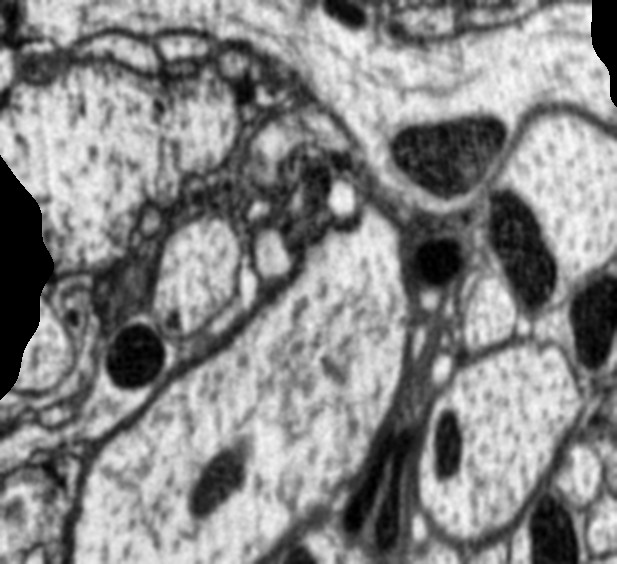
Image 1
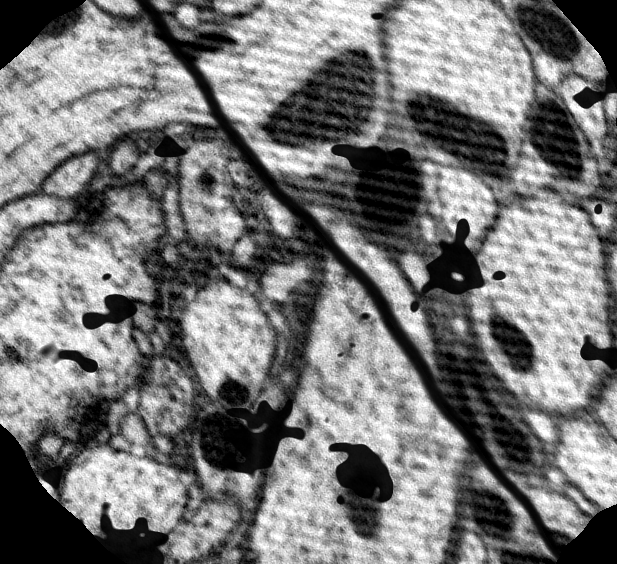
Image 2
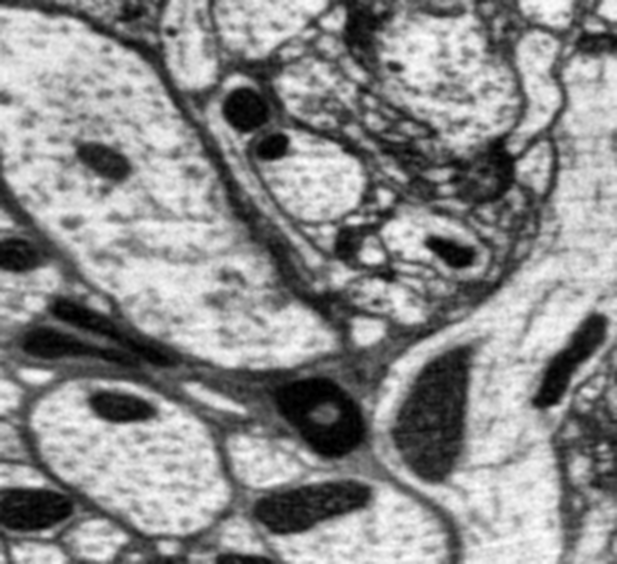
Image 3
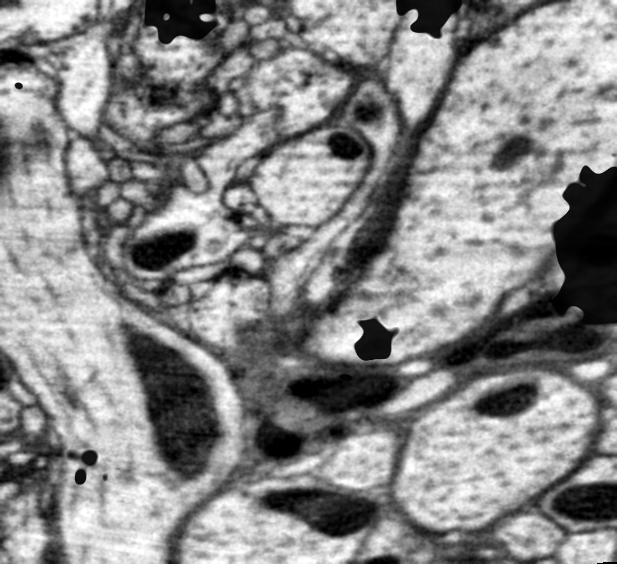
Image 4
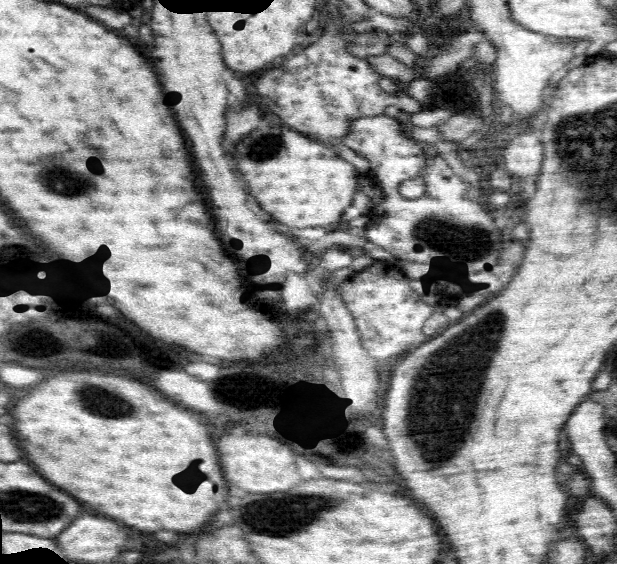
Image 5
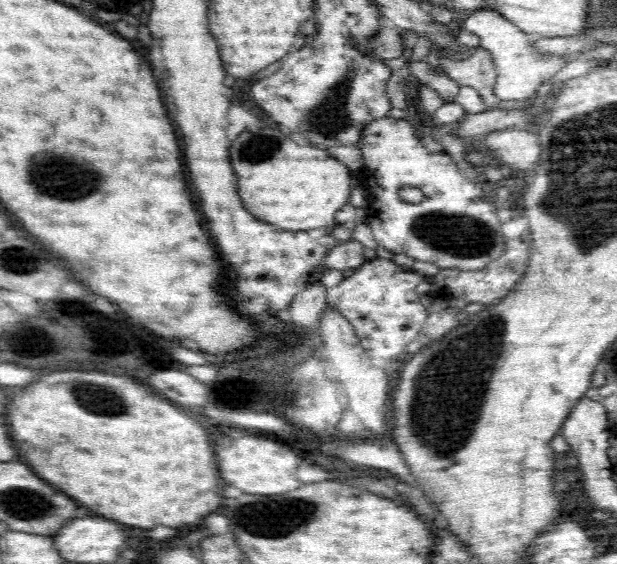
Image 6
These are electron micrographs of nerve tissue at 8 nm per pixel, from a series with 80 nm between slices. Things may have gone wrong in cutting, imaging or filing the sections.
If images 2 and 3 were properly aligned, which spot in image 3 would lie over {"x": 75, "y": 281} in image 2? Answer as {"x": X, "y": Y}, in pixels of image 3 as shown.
{"x": 464, "y": 103}

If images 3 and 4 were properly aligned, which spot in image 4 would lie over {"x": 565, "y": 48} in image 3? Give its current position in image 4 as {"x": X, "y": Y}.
{"x": 46, "y": 54}

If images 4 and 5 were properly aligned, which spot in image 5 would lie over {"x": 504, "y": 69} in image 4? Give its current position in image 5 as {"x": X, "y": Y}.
{"x": 107, "y": 73}

